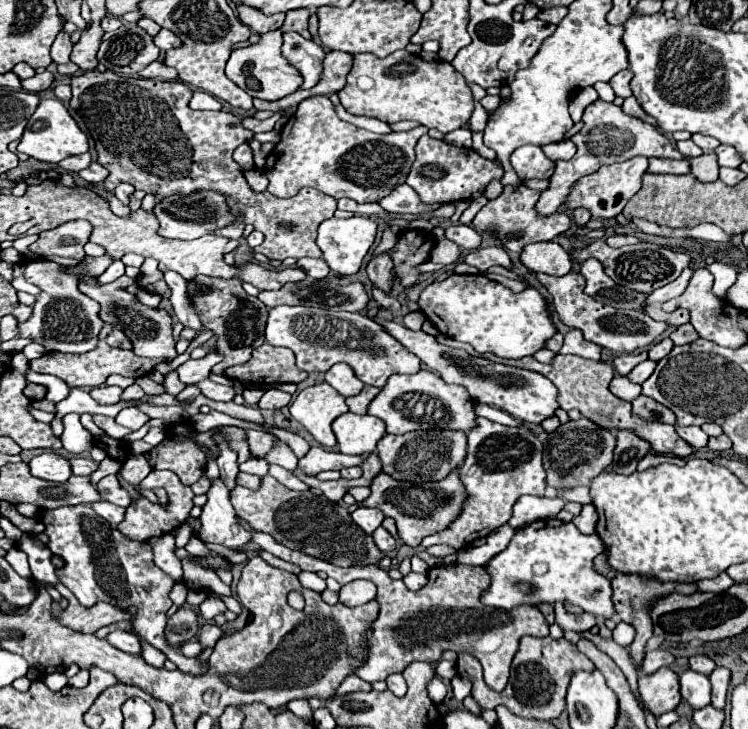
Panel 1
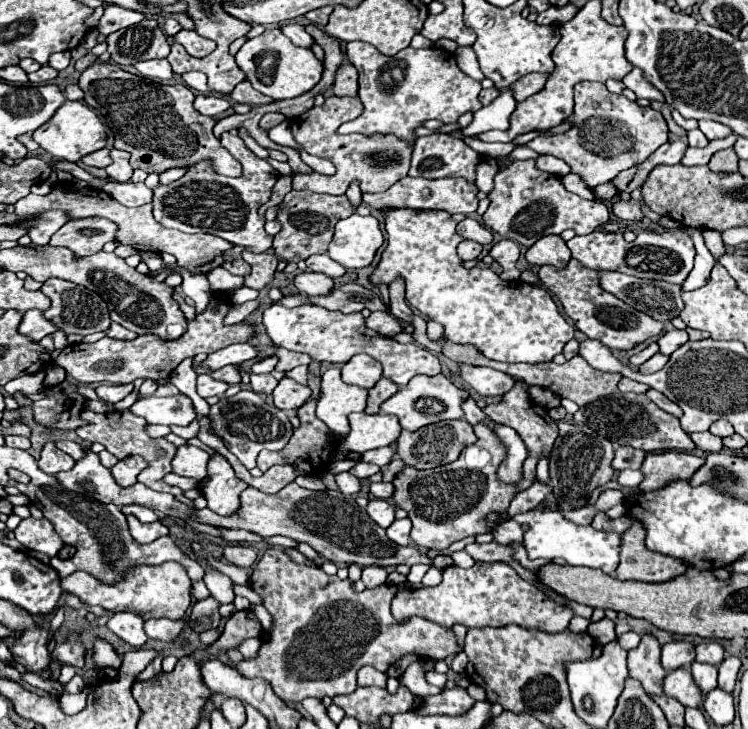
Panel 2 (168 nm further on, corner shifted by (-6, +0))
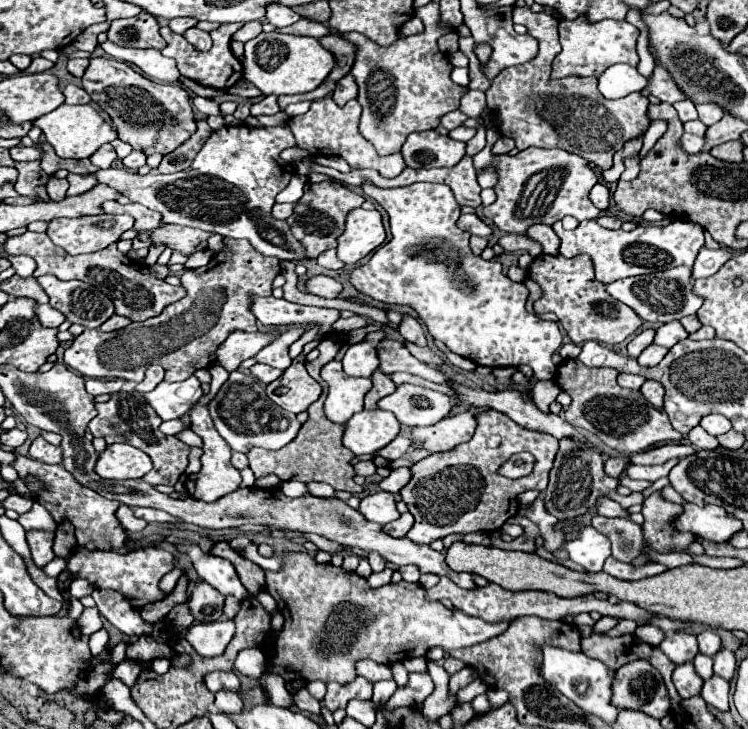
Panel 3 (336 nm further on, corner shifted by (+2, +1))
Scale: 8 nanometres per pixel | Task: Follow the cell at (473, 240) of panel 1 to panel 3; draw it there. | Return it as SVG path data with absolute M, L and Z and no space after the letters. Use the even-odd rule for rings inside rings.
M462 214L458 220L458 228L468 230L474 236L484 236L484 238L488 238L492 234L490 226L486 226L476 214Z

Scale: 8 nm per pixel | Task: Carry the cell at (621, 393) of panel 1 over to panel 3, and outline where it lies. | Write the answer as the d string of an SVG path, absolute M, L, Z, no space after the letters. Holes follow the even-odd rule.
M620 374L618 376L618 384L622 388L632 388L632 390L640 390L644 380L646 380L644 376L636 376L636 374Z

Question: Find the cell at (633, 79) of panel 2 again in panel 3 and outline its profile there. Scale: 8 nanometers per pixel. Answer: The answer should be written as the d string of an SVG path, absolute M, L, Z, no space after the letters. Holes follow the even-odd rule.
M660 66L654 68L652 76L648 78L648 86L646 90L656 96L660 102L668 102L674 104L678 100L684 100L684 94L680 94L678 86L672 82L672 78L668 78L666 70L660 70Z

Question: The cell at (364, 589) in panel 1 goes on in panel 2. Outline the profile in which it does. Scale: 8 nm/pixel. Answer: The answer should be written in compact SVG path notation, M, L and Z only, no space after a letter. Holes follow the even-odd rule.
M366 567L364 573L362 573L362 581L368 585L368 589L374 589L378 585L384 585L386 583L386 577L388 577L388 571L384 567Z

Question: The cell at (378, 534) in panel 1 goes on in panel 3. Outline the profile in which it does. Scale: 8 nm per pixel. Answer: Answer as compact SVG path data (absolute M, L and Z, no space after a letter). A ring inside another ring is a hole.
M406 512L406 514L402 514L398 520L394 520L394 522L390 522L390 524L384 524L382 530L384 530L388 536L392 536L392 538L404 538L404 536L408 534L408 530L412 528L412 524L414 524L414 518L412 518L410 512Z

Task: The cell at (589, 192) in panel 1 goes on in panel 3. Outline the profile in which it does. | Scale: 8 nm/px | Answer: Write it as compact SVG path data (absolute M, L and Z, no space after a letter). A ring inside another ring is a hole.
M684 134L684 136L680 138L680 148L682 148L686 154L698 154L702 144L704 144L704 138L702 138L702 136Z

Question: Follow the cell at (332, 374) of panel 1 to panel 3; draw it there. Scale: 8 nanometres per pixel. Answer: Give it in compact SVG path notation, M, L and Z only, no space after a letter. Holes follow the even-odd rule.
M376 342L350 344L342 358L342 366L344 366L344 374L348 374L348 376L370 378L372 372L378 368Z

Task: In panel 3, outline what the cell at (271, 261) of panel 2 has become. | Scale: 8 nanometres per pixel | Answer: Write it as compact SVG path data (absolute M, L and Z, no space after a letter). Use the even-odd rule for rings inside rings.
M224 238L224 242L226 242L226 252L216 254L216 256L210 260L208 266L202 266L202 268L196 268L196 270L186 270L186 272L180 276L180 284L182 284L182 288L186 290L186 296L184 296L182 300L174 302L172 306L166 306L166 308L162 310L160 316L150 318L150 320L146 320L146 322L132 322L130 326L126 326L126 328L120 330L120 332L84 330L84 332L72 342L72 346L66 348L66 352L64 352L64 364L66 364L68 368L80 372L80 374L86 376L86 378L122 378L122 380L134 380L134 382L142 382L144 370L146 370L148 366L152 366L152 364L158 364L158 366L162 366L162 368L166 370L166 376L164 376L166 382L180 382L180 380L190 378L198 368L210 366L210 364L214 362L214 352L216 352L216 348L228 338L228 334L232 334L232 332L236 332L236 330L242 330L242 332L256 332L256 318L254 318L254 314L250 312L252 298L254 298L254 296L270 296L270 294L272 294L272 280L274 280L274 276L280 272L280 266L278 266L280 260L276 260L276 258L266 258L266 256L262 256L262 254L256 254L256 250L252 250L252 246L248 246L248 242L240 242L240 240L232 240L232 238L230 238L230 240Z

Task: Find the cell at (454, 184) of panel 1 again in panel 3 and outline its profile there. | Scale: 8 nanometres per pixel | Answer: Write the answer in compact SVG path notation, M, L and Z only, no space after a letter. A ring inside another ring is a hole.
M436 130L412 132L402 146L402 156L408 168L452 168L464 156L466 144Z

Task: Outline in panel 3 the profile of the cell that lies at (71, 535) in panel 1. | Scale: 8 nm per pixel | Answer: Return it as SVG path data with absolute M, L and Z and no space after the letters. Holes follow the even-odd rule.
M12 452L16 456L16 460L12 462L12 466L16 468L20 480L26 480L28 476L34 476L38 482L44 484L42 490L38 490L34 494L34 500L44 504L44 508L52 514L52 518L56 522L64 522L68 520L74 528L76 528L76 540L78 540L78 548L80 550L108 550L108 552L116 552L120 548L126 548L130 544L134 544L134 550L140 550L140 548L156 548L164 536L162 534L154 534L154 536L148 536L148 538L138 538L138 540L132 540L126 530L122 528L122 524L118 522L116 518L116 510L118 510L118 502L112 502L112 500L106 500L102 498L100 494L96 494L94 490L90 488L84 488L80 486L72 474L68 474L64 470L64 466L44 466L42 462L36 462L32 458L26 458L18 452Z

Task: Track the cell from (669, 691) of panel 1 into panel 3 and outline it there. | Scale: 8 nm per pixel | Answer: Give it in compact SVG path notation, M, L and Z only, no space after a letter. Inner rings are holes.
M692 662L676 666L676 670L672 674L672 682L682 698L692 698L692 696L700 694L702 684L704 684L702 678L696 676L696 672L692 670Z

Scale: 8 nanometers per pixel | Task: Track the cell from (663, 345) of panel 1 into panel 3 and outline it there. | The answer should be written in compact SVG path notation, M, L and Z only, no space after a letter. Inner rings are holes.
M668 322L656 328L656 336L654 336L654 344L664 346L664 348L672 348L676 342L688 338L688 332L682 328L680 322Z

